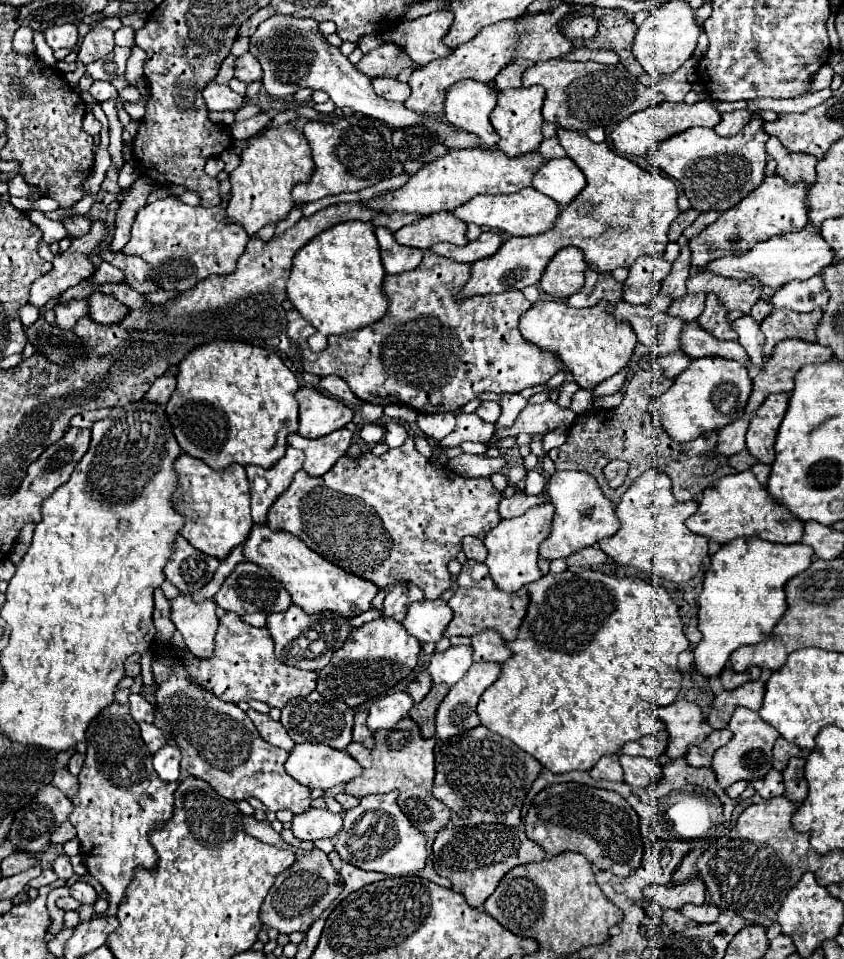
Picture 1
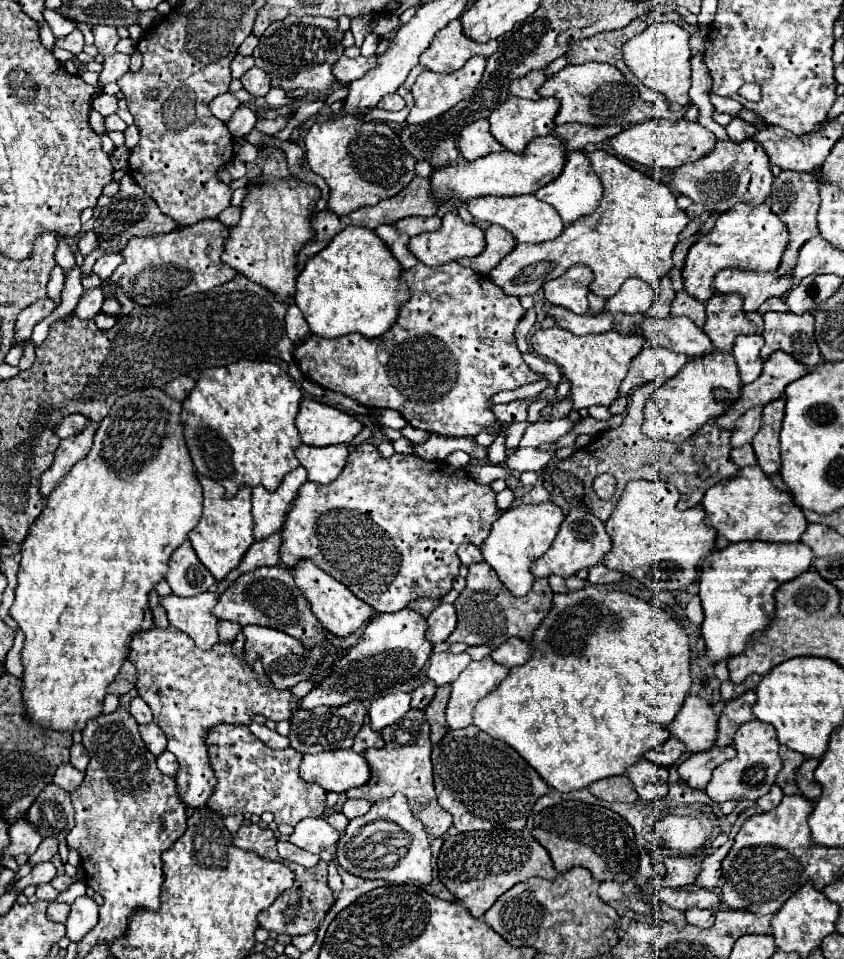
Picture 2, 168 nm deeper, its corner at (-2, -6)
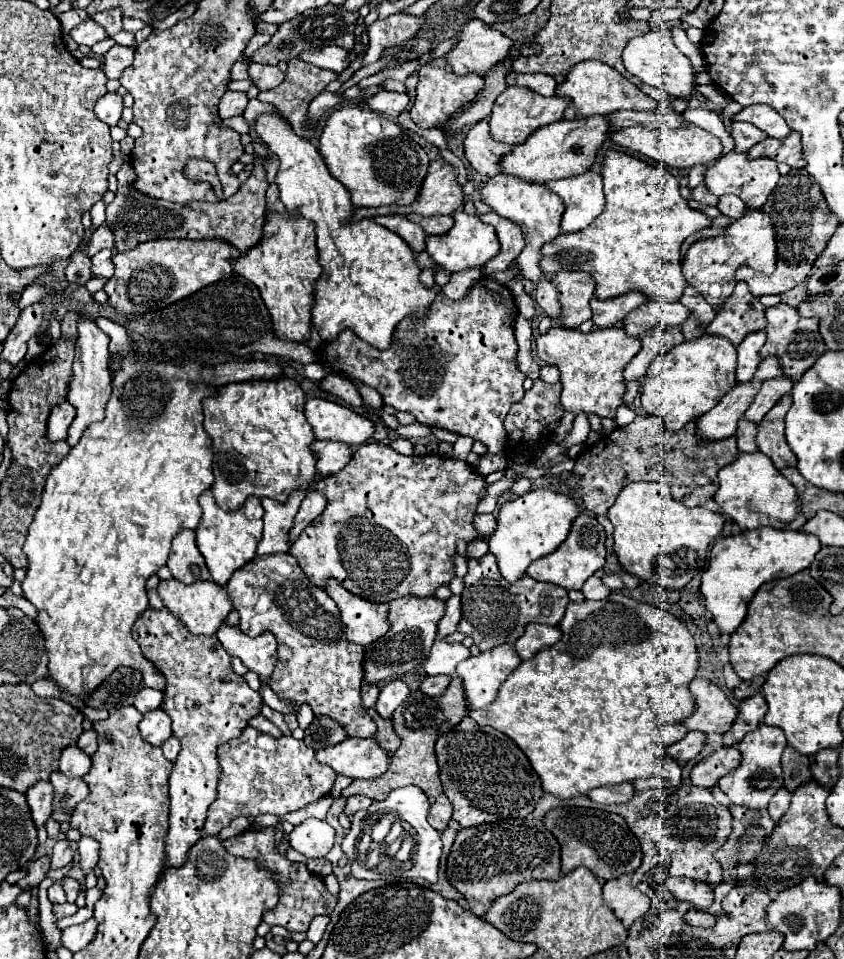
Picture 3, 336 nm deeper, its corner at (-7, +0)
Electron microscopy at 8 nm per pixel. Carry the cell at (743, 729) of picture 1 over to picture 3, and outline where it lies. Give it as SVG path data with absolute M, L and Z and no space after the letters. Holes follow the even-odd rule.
M760 723L758 729L750 731L744 735L744 739L738 743L738 749L742 753L740 765L726 773L720 781L718 787L730 797L732 803L744 805L750 809L760 809L766 807L772 795L782 787L782 767L780 767L780 757L786 747L786 737L780 727L772 727L766 723Z

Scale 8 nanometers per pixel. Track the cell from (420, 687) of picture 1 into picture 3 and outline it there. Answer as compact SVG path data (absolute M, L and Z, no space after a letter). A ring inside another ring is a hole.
M448 675L426 677L426 679L422 681L422 685L420 685L420 691L426 693L428 697L440 697L440 695L446 691L446 687L448 687L450 681L452 681L452 677L448 677Z

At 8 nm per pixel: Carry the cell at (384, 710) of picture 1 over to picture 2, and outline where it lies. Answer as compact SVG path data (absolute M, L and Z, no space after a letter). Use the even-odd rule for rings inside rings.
M399 691L399 693L391 693L391 695L385 695L385 697L379 697L369 707L371 729L373 731L381 731L383 727L393 725L409 709L411 709L411 697L409 697L409 693L401 693Z

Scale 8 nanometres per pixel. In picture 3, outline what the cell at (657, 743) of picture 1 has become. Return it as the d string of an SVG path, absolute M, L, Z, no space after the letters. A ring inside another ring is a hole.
M688 731L684 739L676 741L674 745L670 745L666 749L666 755L670 755L672 759L676 759L680 763L690 761L692 757L696 757L700 753L704 741L706 741L706 735L702 735L700 731Z

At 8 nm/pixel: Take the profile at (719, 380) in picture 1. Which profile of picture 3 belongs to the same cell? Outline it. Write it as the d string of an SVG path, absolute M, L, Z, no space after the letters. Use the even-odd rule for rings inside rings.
M702 335L694 341L684 341L678 347L670 349L668 353L662 353L650 367L650 371L646 373L646 381L642 383L642 407L646 413L650 415L658 415L666 429L670 431L678 431L682 429L688 421L698 419L700 415L704 415L706 411L710 411L720 399L722 395L726 395L734 385L736 385L736 347L722 337L716 335Z

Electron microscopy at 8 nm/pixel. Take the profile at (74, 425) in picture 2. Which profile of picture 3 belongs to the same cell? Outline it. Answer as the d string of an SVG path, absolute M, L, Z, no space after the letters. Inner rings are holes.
M68 401L54 407L54 411L50 413L50 419L48 419L48 439L50 441L66 439L66 431L70 427L70 423L74 421L74 417L76 417L76 409Z

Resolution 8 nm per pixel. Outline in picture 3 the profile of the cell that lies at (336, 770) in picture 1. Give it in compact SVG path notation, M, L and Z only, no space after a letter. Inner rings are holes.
M350 737L338 745L324 747L316 753L320 763L332 767L338 775L350 779L376 779L388 769L390 753L380 749L374 739Z

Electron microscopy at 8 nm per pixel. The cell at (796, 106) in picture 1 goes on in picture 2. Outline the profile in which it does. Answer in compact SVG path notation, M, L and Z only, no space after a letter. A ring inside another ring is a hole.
M709 93L709 97L711 97L711 103L713 103L713 107L715 107L717 111L725 111L725 113L737 115L737 113L743 109L743 105L737 103L737 101L733 101L733 99L719 97L719 95L715 95L715 93Z

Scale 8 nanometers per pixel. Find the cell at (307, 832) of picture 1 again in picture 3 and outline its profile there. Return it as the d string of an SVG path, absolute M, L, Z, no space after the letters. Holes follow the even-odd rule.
M306 819L290 833L290 845L302 853L304 857L324 857L334 845L334 829L328 821L322 819Z

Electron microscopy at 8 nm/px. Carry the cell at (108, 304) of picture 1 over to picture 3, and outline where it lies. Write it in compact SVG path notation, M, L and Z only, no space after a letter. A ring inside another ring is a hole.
M98 317L96 325L108 333L110 337L110 353L112 355L124 355L124 363L120 371L112 377L112 395L106 405L106 419L100 423L92 423L86 433L80 437L78 445L70 449L66 459L58 463L48 479L46 487L42 493L42 503L34 515L34 521L28 529L28 537L24 543L24 553L28 557L28 569L26 569L26 579L22 581L22 591L24 597L38 609L36 623L38 629L44 635L46 641L46 653L48 653L48 671L50 671L50 681L60 689L60 693L68 693L78 697L80 701L86 701L94 691L100 689L100 685L114 673L116 667L120 665L136 665L143 675L144 685L154 687L158 691L164 691L164 677L154 669L154 665L148 663L148 659L142 655L138 643L134 641L130 629L134 621L142 615L142 611L148 609L148 597L146 597L146 581L152 577L160 567L166 565L168 553L170 553L170 541L174 535L178 535L182 529L196 529L202 519L202 509L198 505L198 497L202 491L212 487L214 475L212 475L212 445L208 433L202 429L202 399L208 395L214 395L214 387L206 387L200 379L200 367L198 363L186 363L186 365L174 365L174 363L138 363L132 361L132 351L128 349L128 335L126 329L106 317Z

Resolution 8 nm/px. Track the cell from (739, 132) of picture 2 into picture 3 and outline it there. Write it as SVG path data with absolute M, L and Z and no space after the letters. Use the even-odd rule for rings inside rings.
M734 121L730 133L736 141L736 151L748 151L752 145L756 145L764 137L768 137L764 131L760 131L752 123L744 123L744 121Z

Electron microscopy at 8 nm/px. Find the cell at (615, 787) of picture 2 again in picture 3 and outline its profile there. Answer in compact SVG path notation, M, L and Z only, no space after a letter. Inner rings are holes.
M618 783L618 785L604 785L604 787L596 787L588 793L588 797L596 803L626 803L630 801L634 795L634 787L632 783Z

